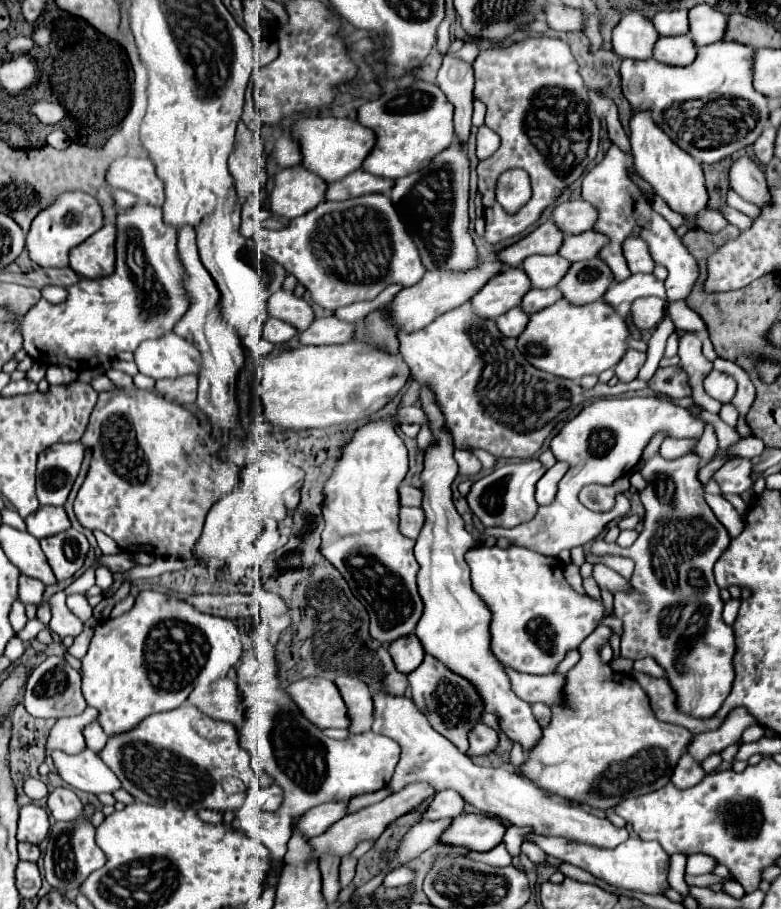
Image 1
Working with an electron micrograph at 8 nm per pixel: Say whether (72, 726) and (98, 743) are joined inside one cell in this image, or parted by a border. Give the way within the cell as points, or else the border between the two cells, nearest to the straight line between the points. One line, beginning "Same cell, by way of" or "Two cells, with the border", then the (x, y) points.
Two cells, with the border (87, 746), (82, 729), (88, 723), (98, 718)

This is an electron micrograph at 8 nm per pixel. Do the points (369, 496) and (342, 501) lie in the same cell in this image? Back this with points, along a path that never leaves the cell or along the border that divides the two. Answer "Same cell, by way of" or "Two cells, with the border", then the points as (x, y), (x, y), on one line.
Same cell, by way of (361, 517)

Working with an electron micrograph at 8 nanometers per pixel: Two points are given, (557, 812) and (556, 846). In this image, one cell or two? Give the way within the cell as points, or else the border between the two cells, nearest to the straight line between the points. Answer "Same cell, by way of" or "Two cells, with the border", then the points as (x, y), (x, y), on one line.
Two cells, with the border (534, 832), (543, 836), (562, 836), (570, 841), (610, 849), (617, 847), (620, 843), (625, 843), (631, 836)

